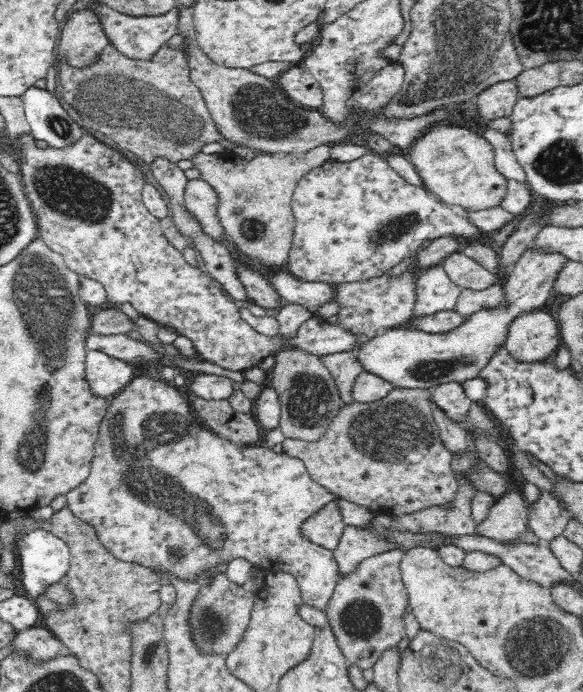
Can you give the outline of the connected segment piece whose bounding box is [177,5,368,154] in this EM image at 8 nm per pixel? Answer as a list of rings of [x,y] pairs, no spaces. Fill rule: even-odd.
[[[178,5],[177,33],[183,36],[183,44],[188,56],[190,80],[201,90],[212,120],[221,132],[224,142],[230,146],[246,146],[257,153],[286,154],[305,153],[322,144],[347,143],[347,136],[358,120],[364,120],[368,113],[350,113],[343,123],[332,123],[322,112],[295,104],[284,98],[286,94],[278,90],[272,79],[267,79],[244,68],[226,68],[215,64],[198,46],[193,10],[186,5]]]

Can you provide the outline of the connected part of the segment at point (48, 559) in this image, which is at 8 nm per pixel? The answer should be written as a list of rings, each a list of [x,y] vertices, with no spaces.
[[[47,528],[32,529],[21,534],[16,542],[18,558],[20,558],[20,572],[22,572],[22,586],[32,600],[39,594],[44,594],[47,586],[62,581],[67,575],[68,565],[71,563],[71,552],[60,537],[50,533]]]

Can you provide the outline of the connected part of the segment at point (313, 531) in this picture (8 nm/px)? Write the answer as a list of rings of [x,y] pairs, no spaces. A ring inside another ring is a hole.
[[[334,501],[309,516],[300,527],[302,537],[334,552],[339,546],[345,524],[340,509]]]

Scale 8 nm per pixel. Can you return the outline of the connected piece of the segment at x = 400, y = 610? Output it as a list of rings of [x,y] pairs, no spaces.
[[[392,550],[364,558],[356,570],[340,575],[324,613],[338,646],[349,665],[362,670],[373,668],[381,654],[398,646],[405,636],[404,616],[409,611],[406,587],[400,574],[400,560],[404,550]]]

